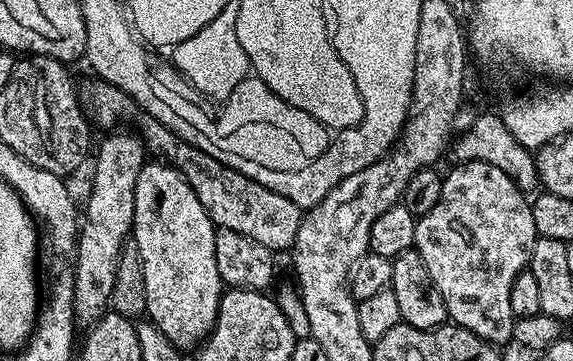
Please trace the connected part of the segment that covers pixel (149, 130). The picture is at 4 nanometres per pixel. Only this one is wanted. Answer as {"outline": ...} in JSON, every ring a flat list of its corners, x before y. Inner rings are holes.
{"outline":[[96,79,94,83,95,92,91,88,82,89,81,92,82,103,93,117,94,123,99,123,103,130,115,130,122,125,119,123,122,122,123,116,131,120,138,114,134,127,139,139,143,141,144,149,150,155,151,152,155,155,152,157,171,165,183,175,184,182,191,187,193,194,197,194,201,206,205,206,205,214,209,214,216,228,237,230,237,234,245,234,245,238,261,242,261,246,271,249,276,254,282,253,282,248,290,249,294,245,297,230,303,221,304,209,289,202,289,198,283,197,282,194,273,194,269,186,261,186,261,182,253,182,253,178,233,170,233,166,217,162,213,154,205,154,205,150,193,146,188,140,178,136,172,128,165,126,149,113,141,111,131,96,117,86,100,79]]}

